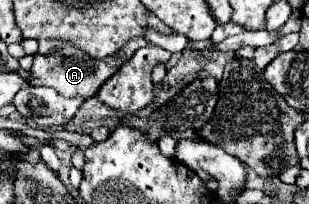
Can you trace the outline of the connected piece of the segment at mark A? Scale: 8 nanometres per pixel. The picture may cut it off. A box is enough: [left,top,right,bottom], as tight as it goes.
[30,38,148,98]

